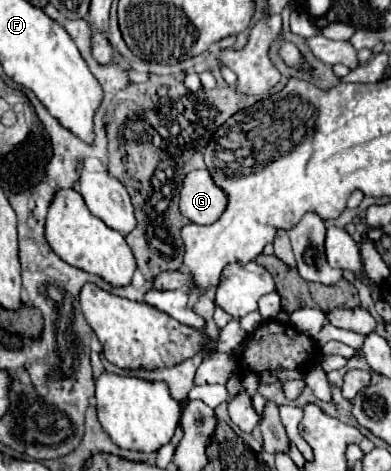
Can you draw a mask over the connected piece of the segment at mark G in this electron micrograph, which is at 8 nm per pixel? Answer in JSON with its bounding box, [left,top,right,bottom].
[180,168,224,224]

